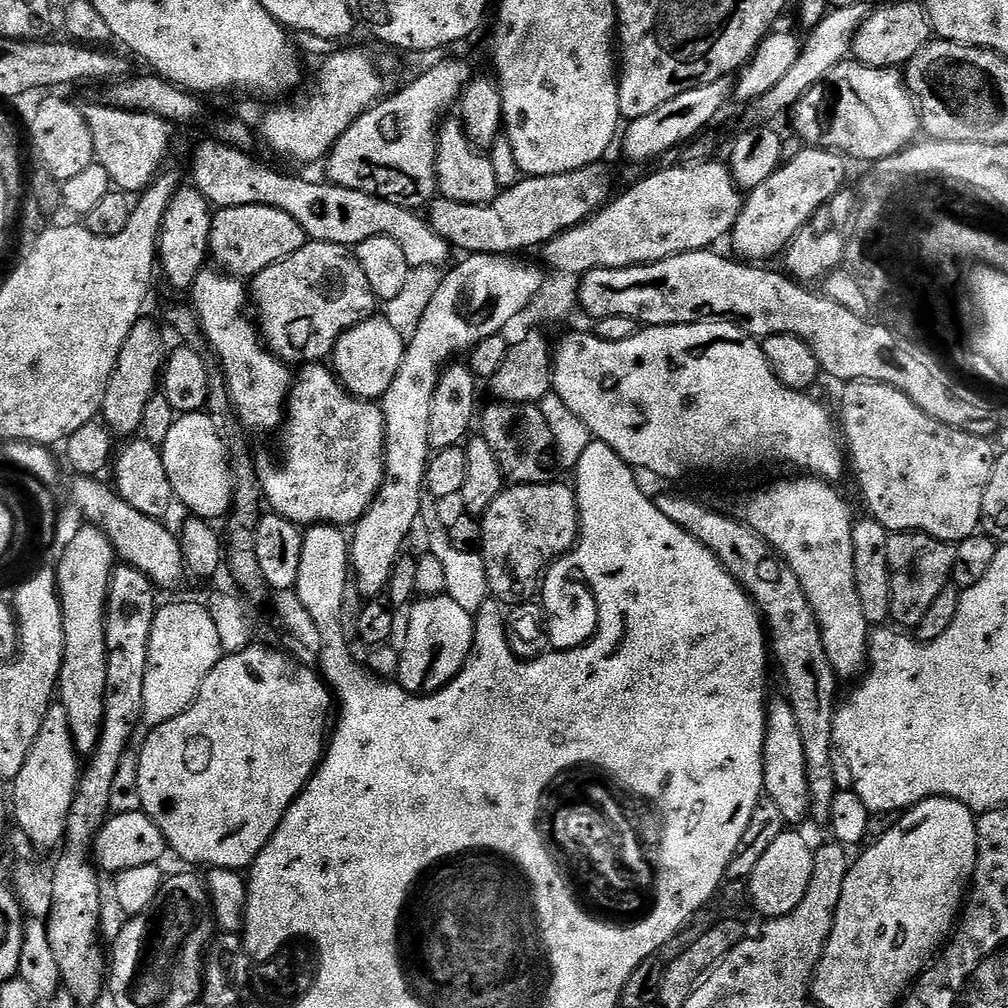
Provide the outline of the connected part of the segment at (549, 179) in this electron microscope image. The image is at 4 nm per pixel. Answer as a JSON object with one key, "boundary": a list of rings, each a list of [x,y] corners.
{"boundary":[[[601,162],[561,176],[524,176],[488,204],[454,202],[437,195],[427,205],[426,219],[434,234],[460,254],[511,257],[524,254],[527,248],[539,249],[558,234],[583,224],[613,199],[615,188],[615,170],[608,162]]]}

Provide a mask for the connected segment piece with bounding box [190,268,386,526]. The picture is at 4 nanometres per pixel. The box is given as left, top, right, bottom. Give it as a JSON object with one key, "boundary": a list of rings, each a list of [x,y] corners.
{"boundary":[[[214,268],[203,269],[190,290],[190,302],[196,317],[200,319],[213,357],[224,373],[232,408],[245,429],[256,427],[260,432],[274,431],[284,420],[284,403],[288,400],[288,421],[280,436],[280,464],[259,469],[260,487],[267,507],[269,504],[275,515],[286,518],[291,524],[355,526],[378,494],[384,474],[386,426],[383,407],[371,400],[353,396],[340,383],[335,371],[324,362],[304,364],[297,371],[301,372],[297,374],[296,385],[292,388],[289,365],[268,351],[248,309],[247,285],[239,277],[229,276]]]}

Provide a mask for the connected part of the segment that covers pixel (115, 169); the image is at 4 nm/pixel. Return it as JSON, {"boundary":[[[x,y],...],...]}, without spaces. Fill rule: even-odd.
{"boundary":[[[103,102],[83,105],[82,111],[94,138],[95,163],[110,174],[113,185],[129,194],[139,194],[149,188],[165,167],[164,159],[172,148],[173,125],[149,112],[127,112]]]}

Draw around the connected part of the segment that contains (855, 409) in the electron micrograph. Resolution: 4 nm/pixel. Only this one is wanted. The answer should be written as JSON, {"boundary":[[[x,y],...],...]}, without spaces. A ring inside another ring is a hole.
{"boundary":[[[849,380],[843,388],[838,424],[851,471],[852,468],[856,471],[860,492],[872,511],[869,512],[871,519],[877,520],[889,533],[924,532],[927,536],[945,540],[947,544],[977,535],[982,528],[982,498],[998,455],[993,441],[954,430],[930,418],[930,414],[918,410],[902,390],[889,384],[877,380]]]}

